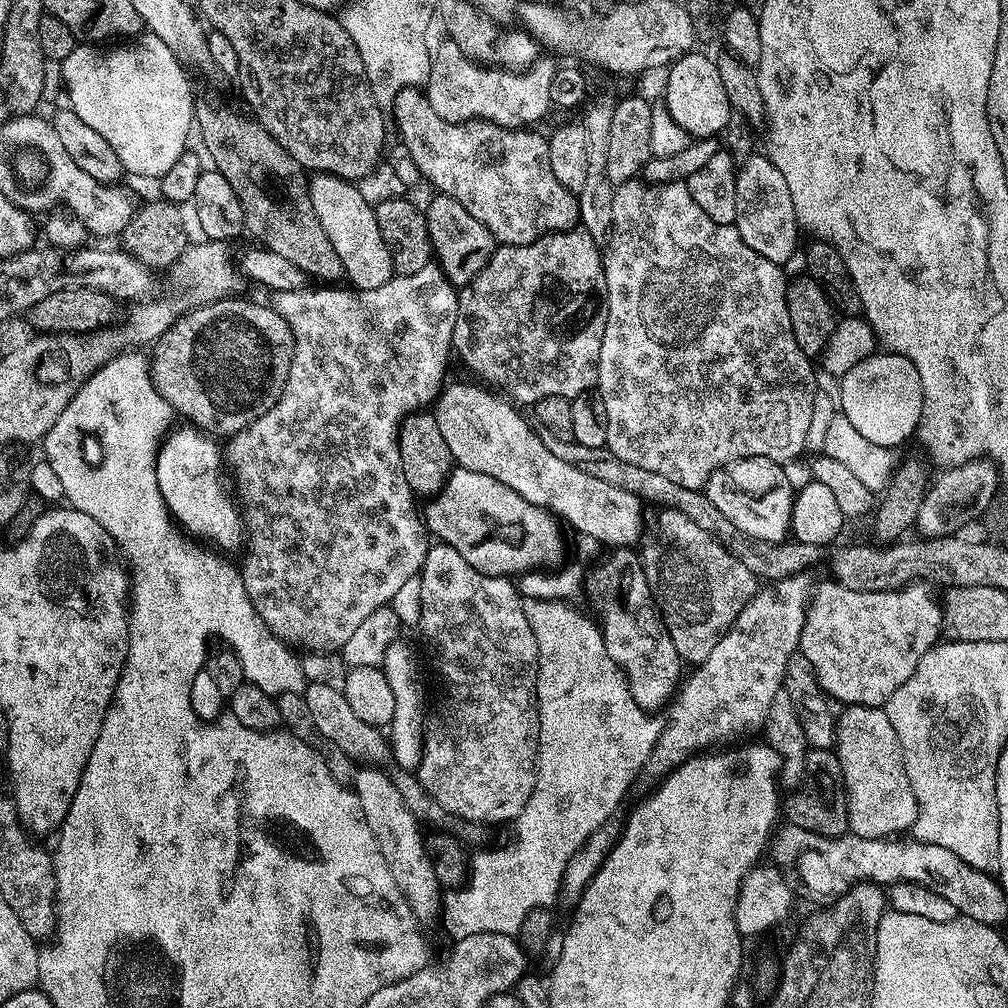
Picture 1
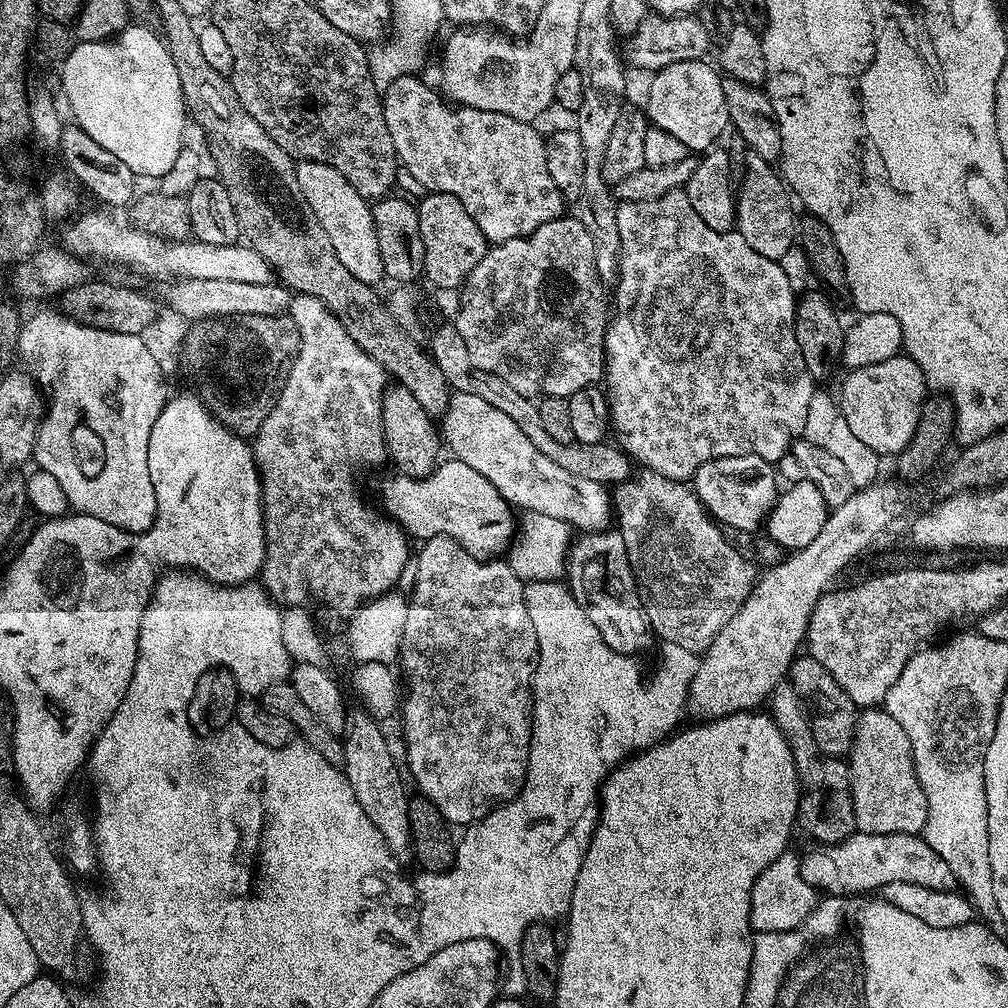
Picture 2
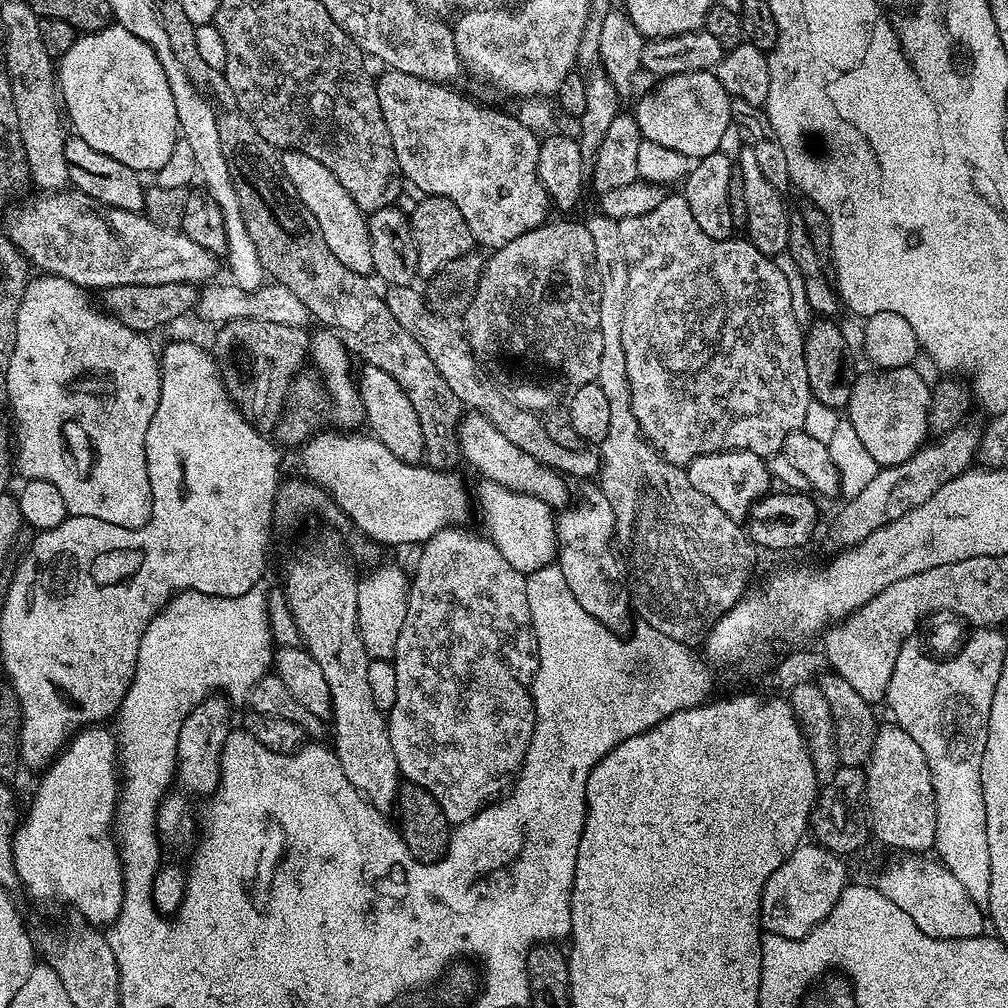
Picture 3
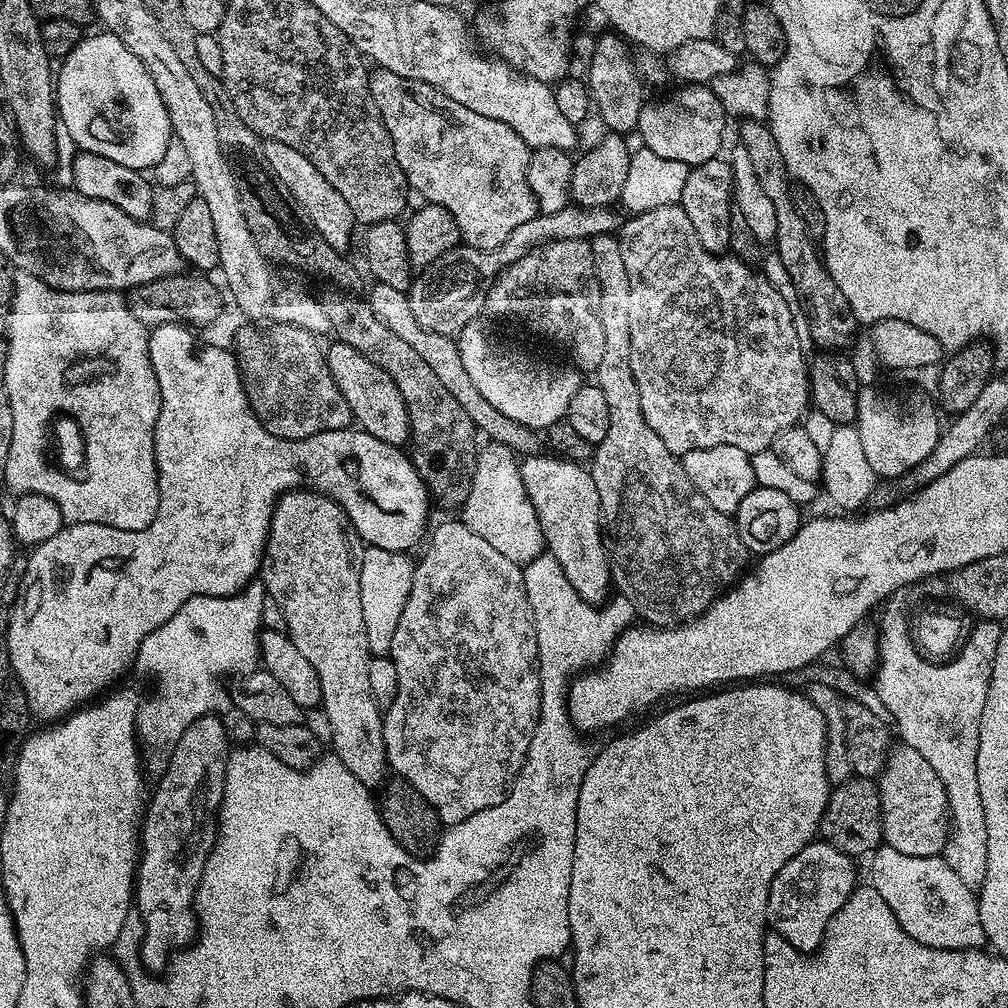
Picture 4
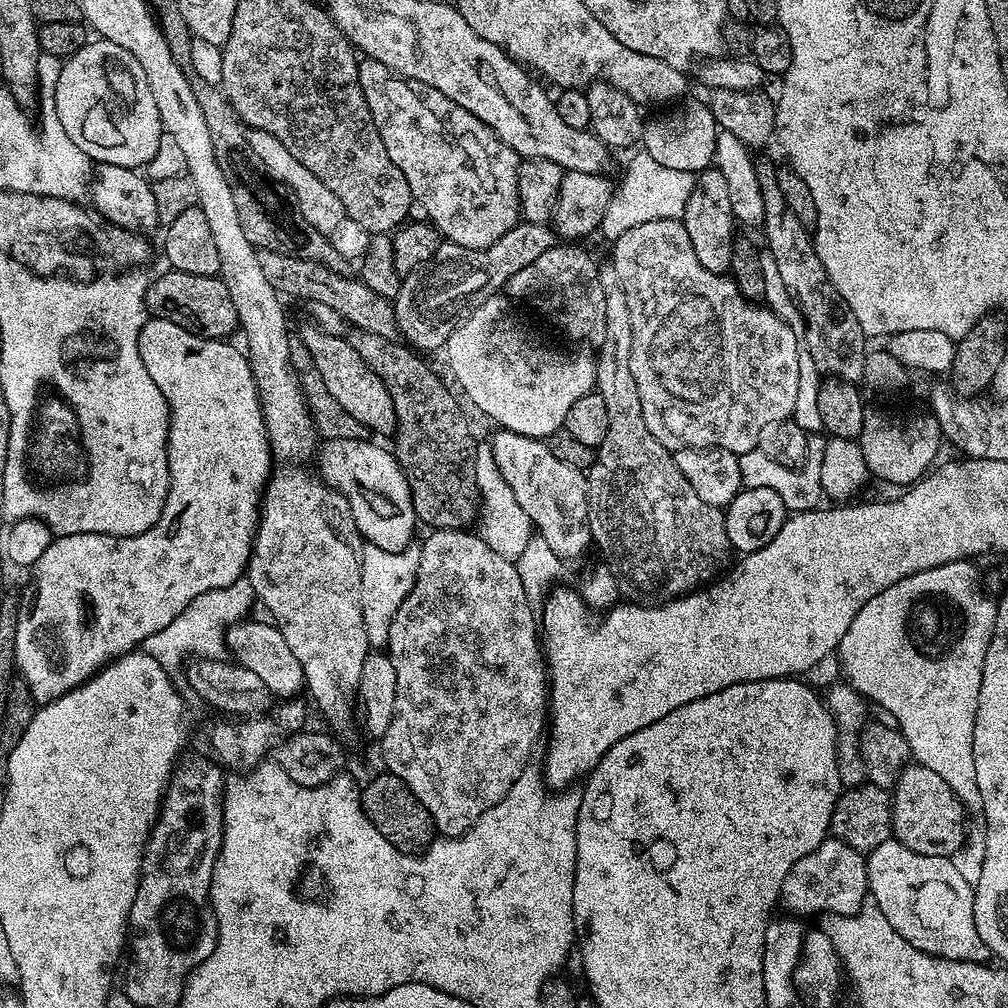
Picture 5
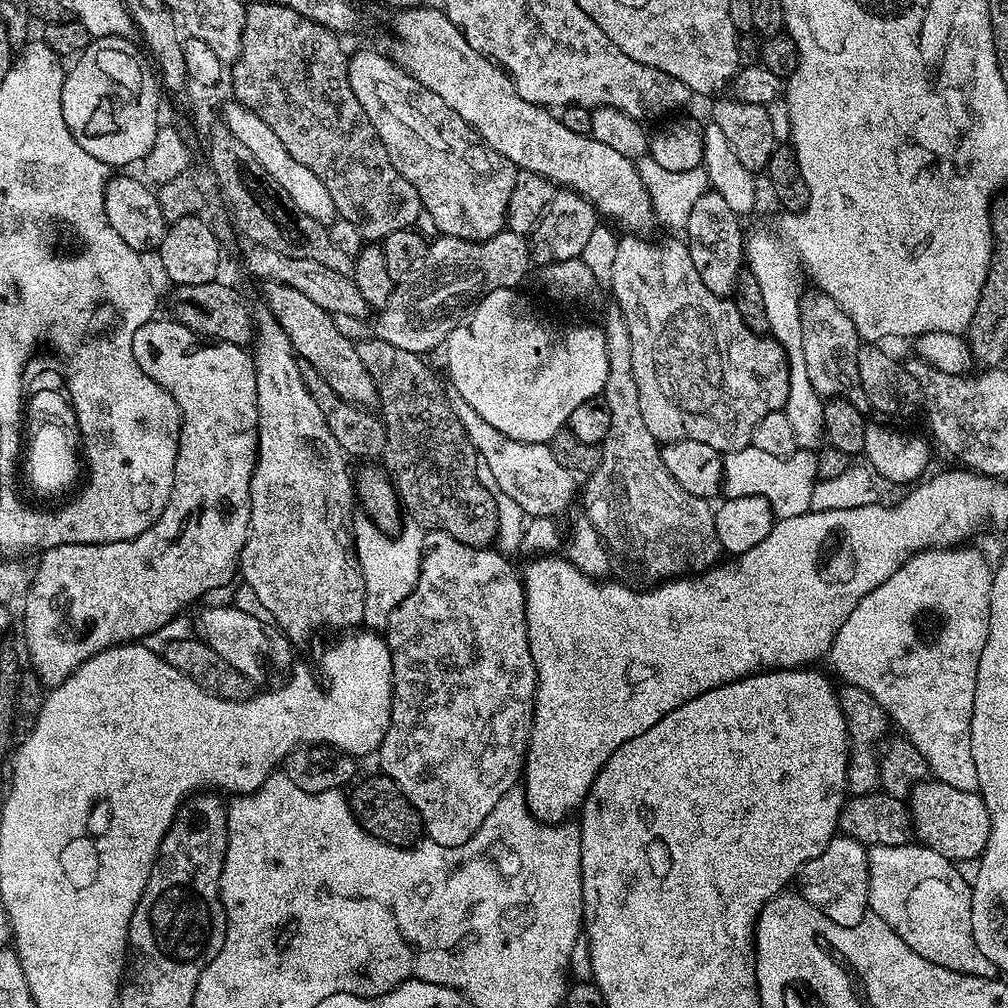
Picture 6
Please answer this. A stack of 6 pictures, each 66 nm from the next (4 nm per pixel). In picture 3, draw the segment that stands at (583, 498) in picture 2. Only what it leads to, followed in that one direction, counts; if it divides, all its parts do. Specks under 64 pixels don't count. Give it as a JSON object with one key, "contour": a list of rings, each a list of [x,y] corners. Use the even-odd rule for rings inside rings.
{"contour":[[[469,411],[460,421],[458,429],[460,454],[465,461],[469,460],[485,480],[493,480],[502,487],[512,488],[516,492],[524,492],[549,505],[553,510],[560,510],[569,503],[569,481],[551,468],[542,466],[530,454],[518,450],[514,442],[509,442],[491,422],[480,412]]]}

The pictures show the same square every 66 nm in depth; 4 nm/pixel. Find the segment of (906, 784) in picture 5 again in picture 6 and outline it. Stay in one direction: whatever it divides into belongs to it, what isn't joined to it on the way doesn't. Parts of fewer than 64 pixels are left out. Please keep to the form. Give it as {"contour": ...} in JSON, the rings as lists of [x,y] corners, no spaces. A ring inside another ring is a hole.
{"contour":[[[925,778],[912,787],[912,794],[907,797],[906,803],[915,839],[924,847],[953,862],[979,861],[992,829],[986,802],[980,797],[979,791],[958,790],[941,780]]]}

